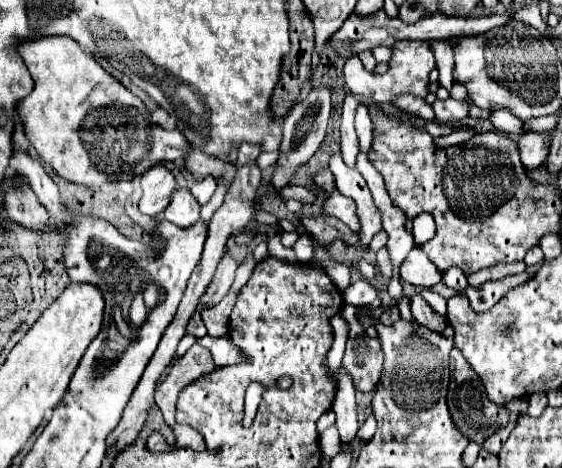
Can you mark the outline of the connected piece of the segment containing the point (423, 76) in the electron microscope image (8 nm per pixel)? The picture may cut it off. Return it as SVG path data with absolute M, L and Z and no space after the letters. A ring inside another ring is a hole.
M402 41L394 45L394 55L390 59L390 69L383 74L367 72L357 55L350 57L343 67L343 76L348 89L364 99L370 99L374 103L388 103L394 95L412 93L425 98L429 93L429 74L436 67L434 55L430 51L430 45L426 41ZM368 77L368 79L362 79Z

